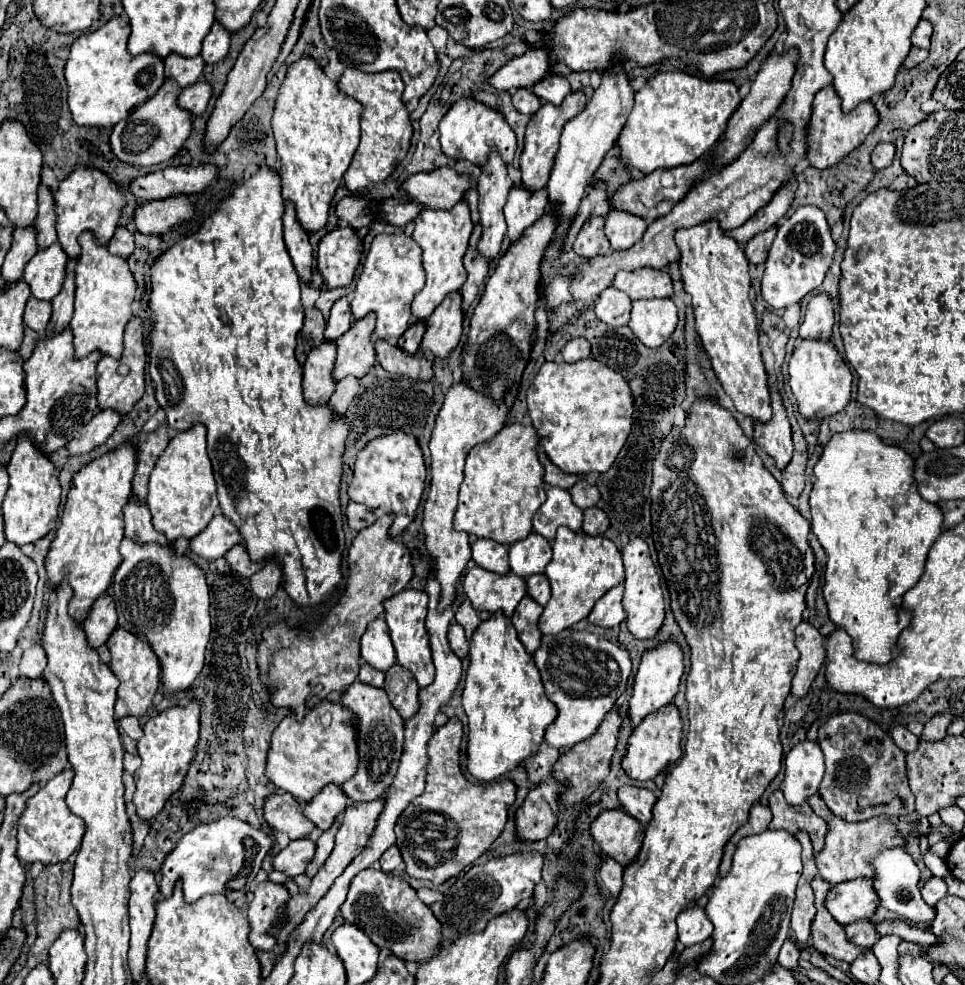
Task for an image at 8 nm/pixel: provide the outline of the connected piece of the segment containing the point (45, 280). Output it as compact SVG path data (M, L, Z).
M59 243L37 251L35 257L27 263L23 281L29 285L31 295L41 301L51 301L65 283L67 255L61 251Z

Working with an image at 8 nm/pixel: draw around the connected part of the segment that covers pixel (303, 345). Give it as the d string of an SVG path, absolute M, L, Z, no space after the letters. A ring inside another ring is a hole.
M307 309L305 311L305 321L303 321L303 327L297 335L297 349L295 349L295 355L297 355L297 361L303 365L309 351L313 351L317 345L323 343L321 335L325 331L325 319L321 315L319 309Z

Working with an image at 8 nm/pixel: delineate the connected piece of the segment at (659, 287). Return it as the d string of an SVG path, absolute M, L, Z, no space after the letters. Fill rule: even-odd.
M651 267L637 269L637 271L619 271L613 279L613 287L627 293L631 301L673 295L671 277L665 271L651 269Z

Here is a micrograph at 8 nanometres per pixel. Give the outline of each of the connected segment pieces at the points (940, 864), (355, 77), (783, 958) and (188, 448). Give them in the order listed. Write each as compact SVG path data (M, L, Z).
M929 849L927 853L923 853L923 863L925 863L925 867L927 867L935 877L945 877L945 875L949 875L949 869L947 869L945 859L941 859L939 855L935 855L931 849Z
M345 69L337 87L341 93L353 97L355 101L363 105L361 143L353 155L349 169L343 175L345 187L351 193L359 193L367 189L371 183L385 181L395 171L395 167L403 161L403 157L409 151L409 139L413 135L413 127L411 127L405 103L401 103L403 83L397 73L387 71L387 73L369 75L355 69Z
M787 937L785 939L785 943L783 943L783 947L781 947L781 951L779 951L779 965L783 965L783 967L787 967L787 969L793 969L793 967L797 967L799 963L799 947L797 947L797 943L795 941L791 941L791 937Z
M197 423L187 431L179 431L159 455L151 477L149 477L149 495L147 503L153 515L153 527L161 531L171 543L177 537L195 537L201 533L207 523L213 519L219 501L217 487L211 471L211 461L207 455L205 443L205 425Z

